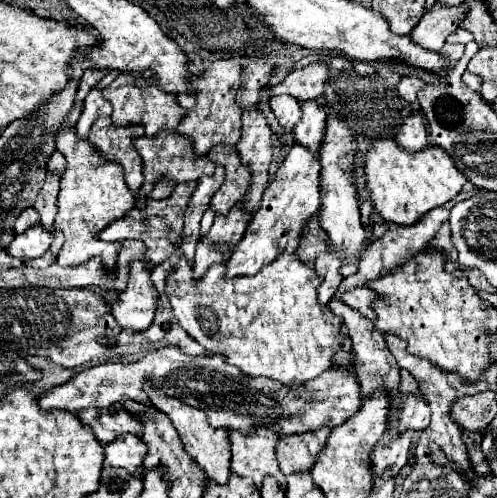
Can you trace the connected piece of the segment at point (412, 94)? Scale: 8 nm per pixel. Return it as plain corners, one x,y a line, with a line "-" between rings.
402,76
398,82
398,92
408,100
408,102
416,102
416,94
418,90
424,86
422,80
418,80
416,76

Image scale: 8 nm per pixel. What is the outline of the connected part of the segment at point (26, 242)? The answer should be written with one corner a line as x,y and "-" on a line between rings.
40,226
28,228
24,234
18,234
8,246
6,252
14,258
38,258
42,256
52,242
52,234

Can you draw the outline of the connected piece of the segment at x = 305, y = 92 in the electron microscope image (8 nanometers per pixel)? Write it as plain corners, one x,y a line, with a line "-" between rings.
314,62
300,70
290,72
280,84
270,88
272,96
278,94
290,94
298,98
300,102
316,100
324,94
324,82
328,80
328,64
326,62

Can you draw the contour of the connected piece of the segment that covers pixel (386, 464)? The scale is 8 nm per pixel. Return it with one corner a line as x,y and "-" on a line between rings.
388,424
384,440
376,442
376,450
372,450
372,470
374,470
374,474
382,476
386,470
390,470
390,474
396,476
408,460
410,440
412,440
412,432
406,432
404,436
394,438
390,434
390,424

